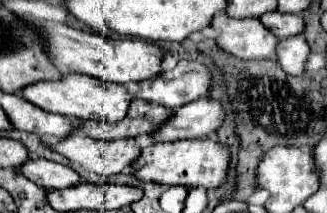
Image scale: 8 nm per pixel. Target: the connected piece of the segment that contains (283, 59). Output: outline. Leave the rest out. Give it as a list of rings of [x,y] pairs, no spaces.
[[[293,35],[277,43],[277,61],[289,75],[301,75],[303,63],[309,55],[309,45],[303,35]]]

